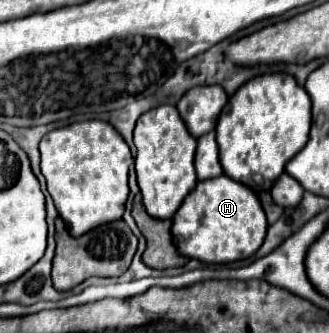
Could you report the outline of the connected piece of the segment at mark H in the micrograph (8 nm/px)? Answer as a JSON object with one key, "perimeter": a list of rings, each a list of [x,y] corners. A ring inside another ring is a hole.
{"perimeter":[[[219,175],[219,179],[199,181],[191,195],[183,199],[179,211],[173,215],[171,233],[181,255],[205,263],[231,263],[251,257],[261,247],[267,233],[267,219],[255,191],[227,175]]]}

